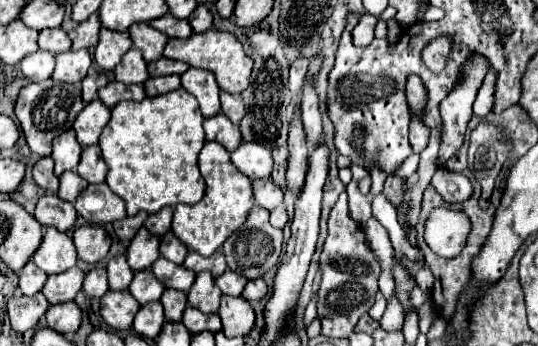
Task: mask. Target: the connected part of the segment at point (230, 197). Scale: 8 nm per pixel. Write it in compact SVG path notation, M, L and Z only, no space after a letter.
M205 142L199 154L199 170L207 182L207 190L201 202L187 206L179 204L173 212L171 232L189 248L203 256L211 256L247 218L249 210L255 206L251 180L241 174L229 160L229 152L219 142Z

